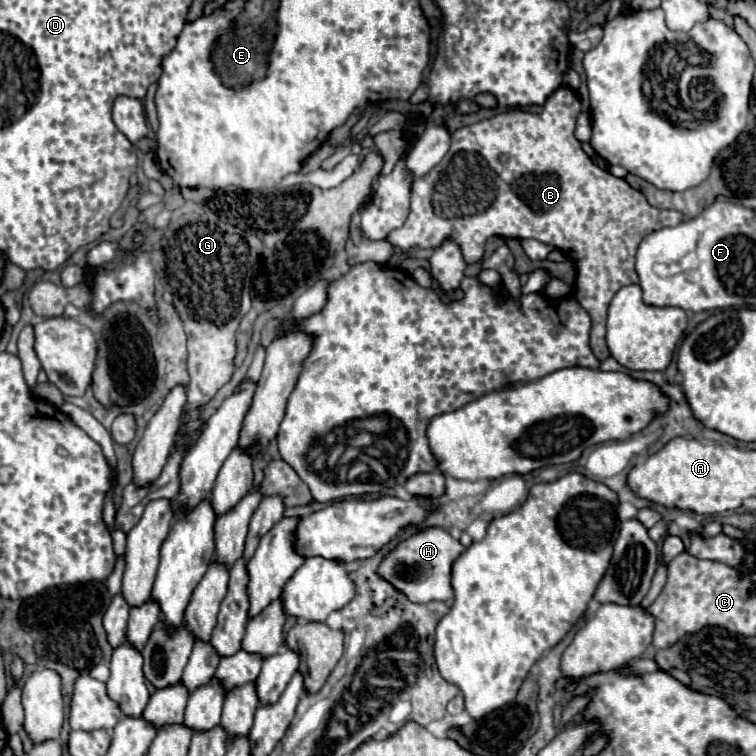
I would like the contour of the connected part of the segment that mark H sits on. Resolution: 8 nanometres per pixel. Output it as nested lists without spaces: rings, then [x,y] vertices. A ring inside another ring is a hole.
[[[422,528],[406,540],[398,542],[380,562],[378,574],[402,592],[414,604],[428,604],[432,600],[450,600],[454,596],[450,586],[450,568],[456,556],[464,552],[464,546],[452,538],[444,528]]]

